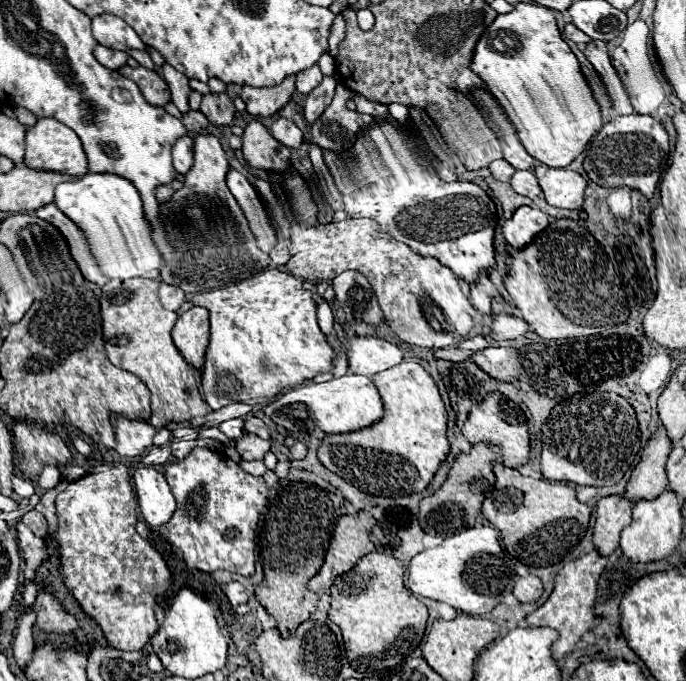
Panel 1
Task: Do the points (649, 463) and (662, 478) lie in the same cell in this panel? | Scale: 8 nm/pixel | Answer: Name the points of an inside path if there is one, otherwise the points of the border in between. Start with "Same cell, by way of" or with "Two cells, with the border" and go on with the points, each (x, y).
Same cell, by way of (652, 475)

